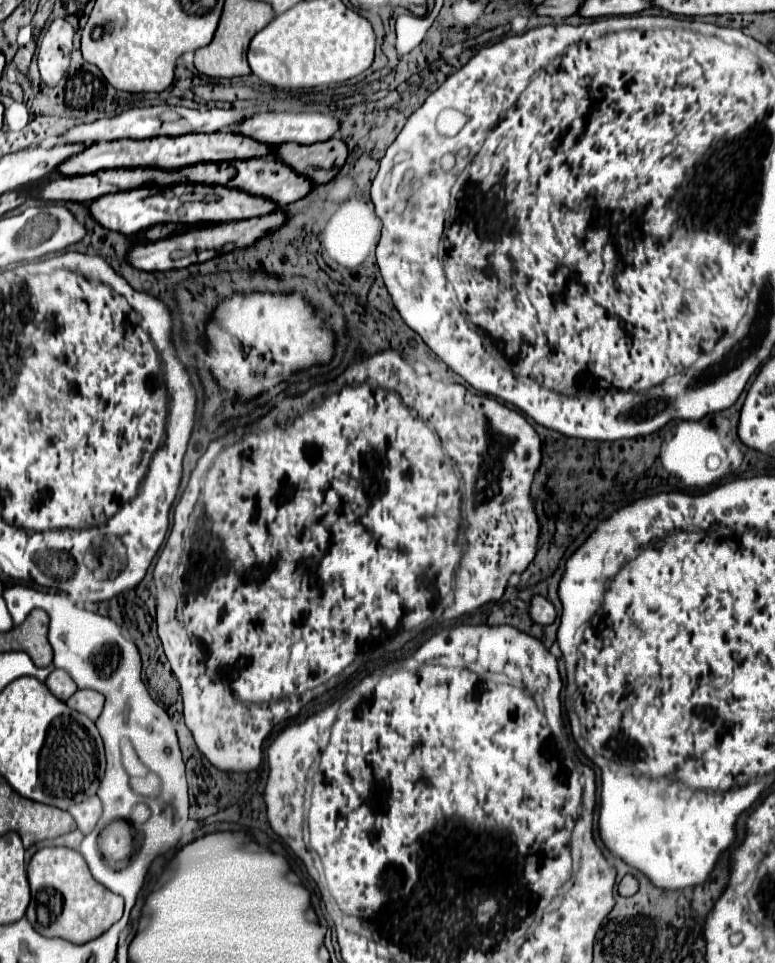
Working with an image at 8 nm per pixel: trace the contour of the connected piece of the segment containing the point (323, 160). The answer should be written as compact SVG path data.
M338 138L314 142L308 146L288 142L288 144L274 146L274 152L278 160L290 166L296 174L306 176L312 184L330 182L344 166L348 156L346 144Z

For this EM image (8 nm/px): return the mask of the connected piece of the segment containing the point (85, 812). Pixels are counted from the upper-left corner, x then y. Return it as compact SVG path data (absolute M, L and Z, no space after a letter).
M92 796L92 798L86 798L86 800L80 802L80 804L70 806L68 812L70 812L72 818L76 820L76 826L78 826L84 834L88 834L90 830L94 830L96 822L98 822L98 818L100 818L100 814L102 814L102 804L100 804L100 800L98 800L96 796Z

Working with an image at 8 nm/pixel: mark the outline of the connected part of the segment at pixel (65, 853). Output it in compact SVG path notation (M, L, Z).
M72 848L38 850L28 864L28 882L32 888L32 900L28 904L26 918L42 936L58 936L74 944L84 944L106 932L122 918L122 898L96 882L84 858Z

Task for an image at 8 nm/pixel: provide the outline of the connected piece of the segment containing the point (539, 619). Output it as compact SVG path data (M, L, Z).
M538 594L532 596L528 604L528 614L536 624L552 624L556 618L554 606L544 596L538 596Z

